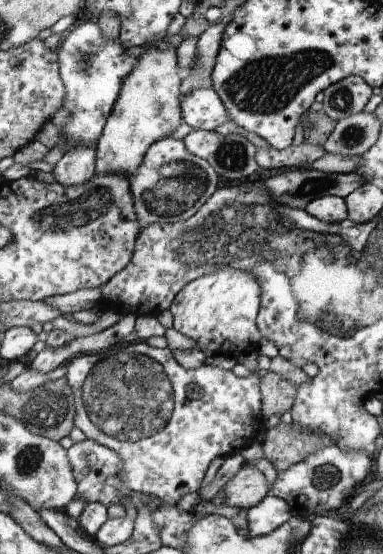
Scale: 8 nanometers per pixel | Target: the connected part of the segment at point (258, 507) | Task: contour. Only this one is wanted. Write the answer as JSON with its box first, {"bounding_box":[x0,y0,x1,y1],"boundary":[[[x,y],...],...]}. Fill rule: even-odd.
{"bounding_box":[247,492,296,537],"boundary":[[[272,492],[247,511],[248,534],[251,537],[268,535],[296,515],[284,498],[275,496]]]}

